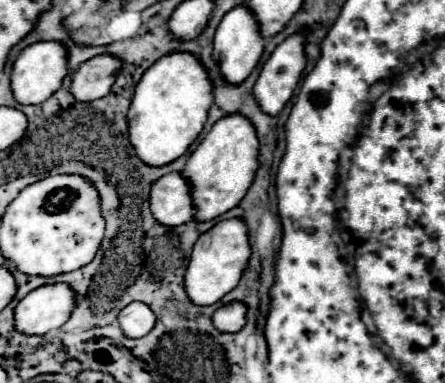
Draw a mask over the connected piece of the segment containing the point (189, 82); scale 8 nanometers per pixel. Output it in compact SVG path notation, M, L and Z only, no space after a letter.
M171 52L145 70L129 108L129 140L149 166L165 166L187 152L201 134L213 104L213 82L193 52Z

